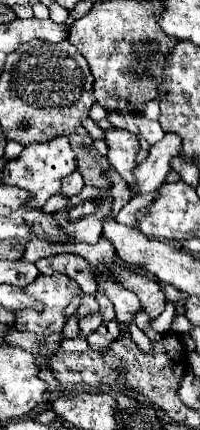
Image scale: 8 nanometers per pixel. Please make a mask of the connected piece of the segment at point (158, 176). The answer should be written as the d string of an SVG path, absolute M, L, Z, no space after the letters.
M167 132L163 140L153 144L147 160L143 160L135 168L139 194L149 194L157 190L165 182L167 174L171 172L169 162L179 154L181 154L181 138L173 132Z

